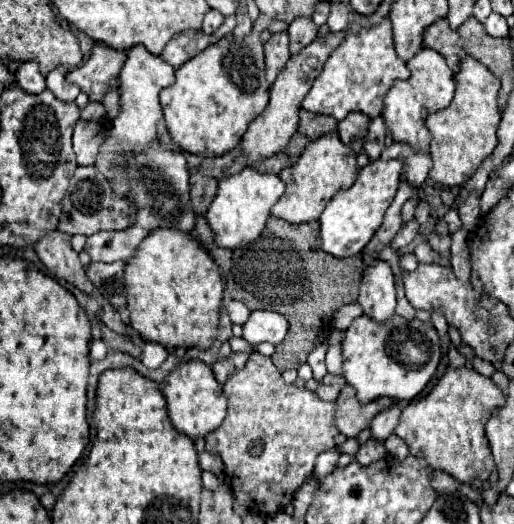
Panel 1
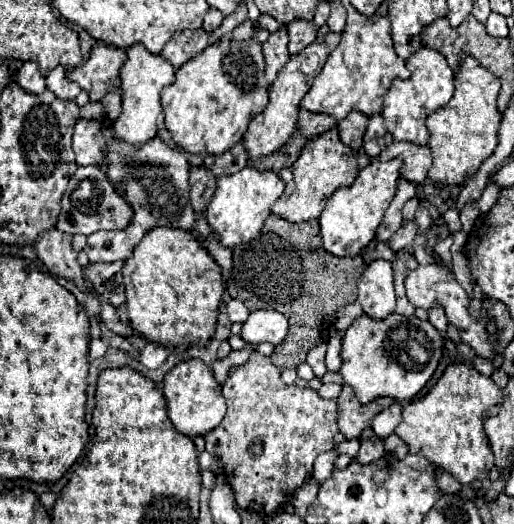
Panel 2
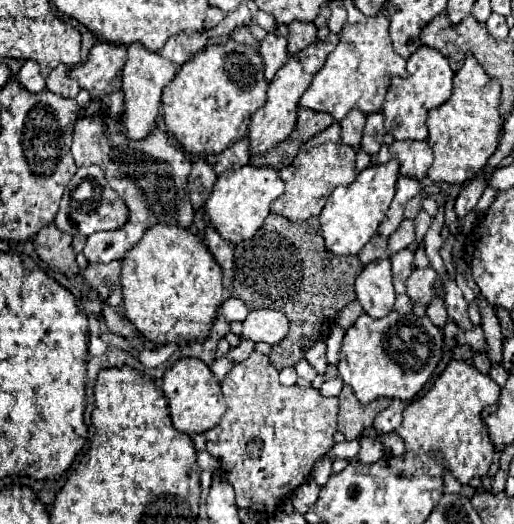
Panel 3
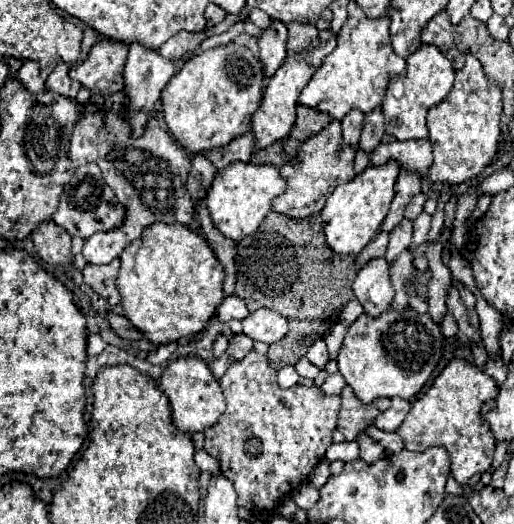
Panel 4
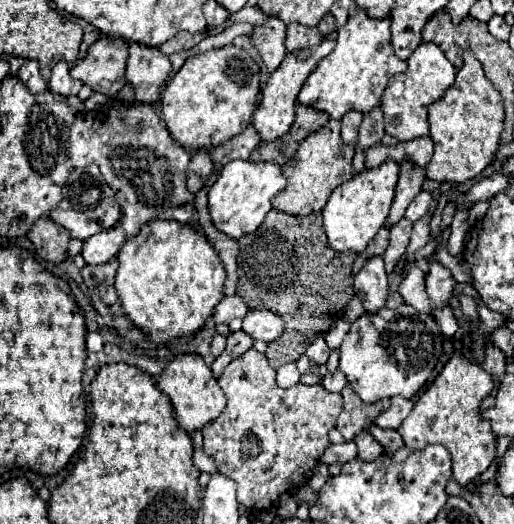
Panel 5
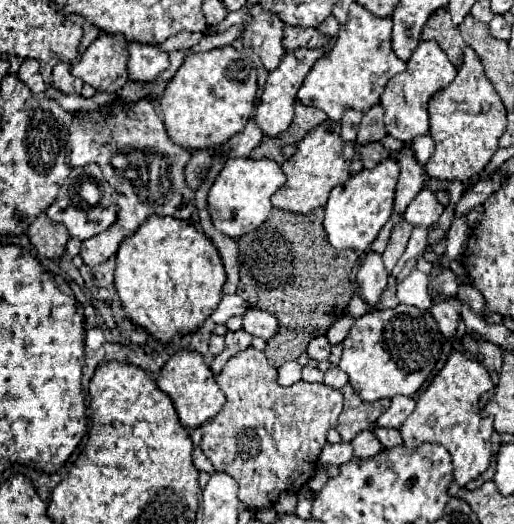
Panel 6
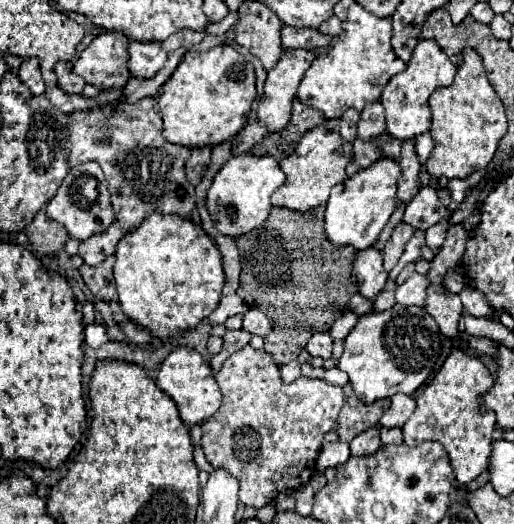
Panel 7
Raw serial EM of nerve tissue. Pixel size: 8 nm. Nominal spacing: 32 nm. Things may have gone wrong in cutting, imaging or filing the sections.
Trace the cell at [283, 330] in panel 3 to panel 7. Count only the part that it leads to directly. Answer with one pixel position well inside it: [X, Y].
[255, 321]

